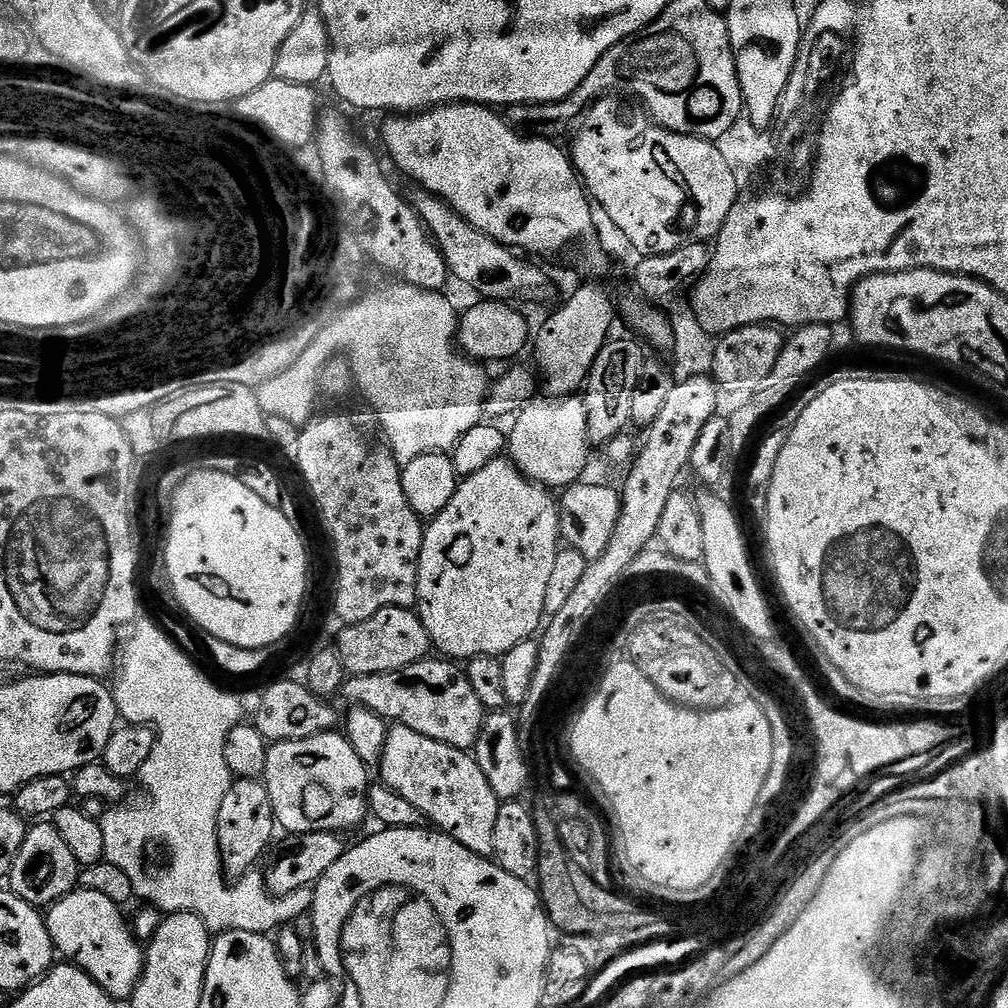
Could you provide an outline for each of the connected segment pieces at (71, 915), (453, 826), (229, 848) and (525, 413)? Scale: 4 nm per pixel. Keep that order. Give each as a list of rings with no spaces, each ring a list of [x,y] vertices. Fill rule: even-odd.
[[[77,887],[75,892],[66,894],[46,912],[48,933],[55,951],[60,952],[65,961],[80,968],[102,990],[106,990],[117,1002],[127,1001],[138,986],[144,972],[144,953],[141,941],[135,931],[124,921],[121,905],[110,902],[106,894]]]
[[[392,724],[388,729],[386,750],[380,759],[378,771],[383,784],[418,806],[429,825],[454,838],[454,842],[462,842],[466,850],[491,857],[494,850],[494,821],[498,818],[502,801],[494,794],[486,774],[482,774],[475,755],[463,748],[426,738],[426,734],[418,734],[418,730]]]
[[[237,779],[228,785],[228,792],[222,798],[222,810],[218,810],[218,850],[220,851],[220,861],[224,867],[225,877],[239,878],[257,867],[256,863],[264,856],[264,851],[272,844],[272,835],[278,832],[274,806],[270,802],[268,787],[263,779],[242,780]]]
[[[579,395],[540,399],[524,405],[511,421],[507,455],[529,480],[549,490],[571,488],[588,468],[588,405]]]

